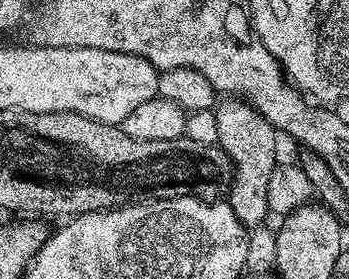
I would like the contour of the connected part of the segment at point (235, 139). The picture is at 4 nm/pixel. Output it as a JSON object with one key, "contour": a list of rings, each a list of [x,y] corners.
{"contour":[[[239,99],[221,100],[214,112],[218,127],[215,144],[226,153],[232,164],[232,186],[228,189],[226,203],[245,227],[263,225],[270,217],[266,203],[266,183],[278,164],[278,130],[255,105]]]}

